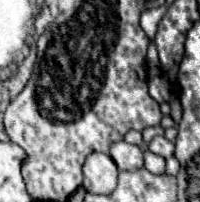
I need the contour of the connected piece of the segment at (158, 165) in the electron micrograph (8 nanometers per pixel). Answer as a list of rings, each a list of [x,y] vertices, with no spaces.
[[[149,150],[144,151],[144,164],[152,174],[162,174],[164,172],[164,158],[156,156],[156,154]]]

